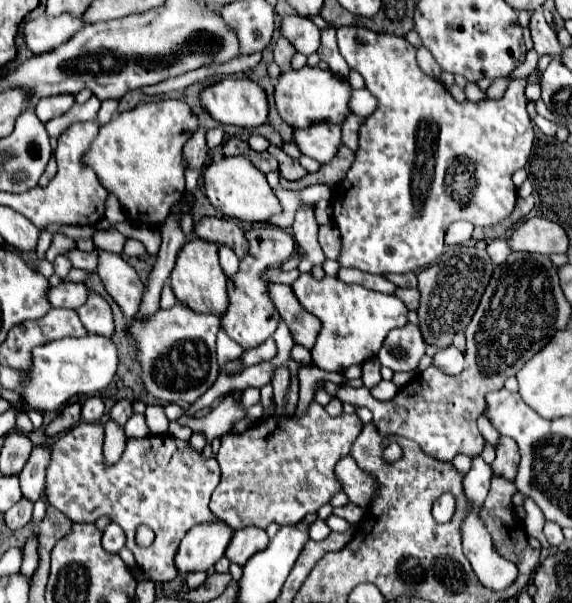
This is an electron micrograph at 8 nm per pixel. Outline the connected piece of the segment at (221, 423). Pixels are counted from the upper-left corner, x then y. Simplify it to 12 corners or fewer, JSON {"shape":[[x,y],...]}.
{"shape":[[239,391],[223,397],[205,417],[185,417],[193,433],[207,443],[245,419]]}

